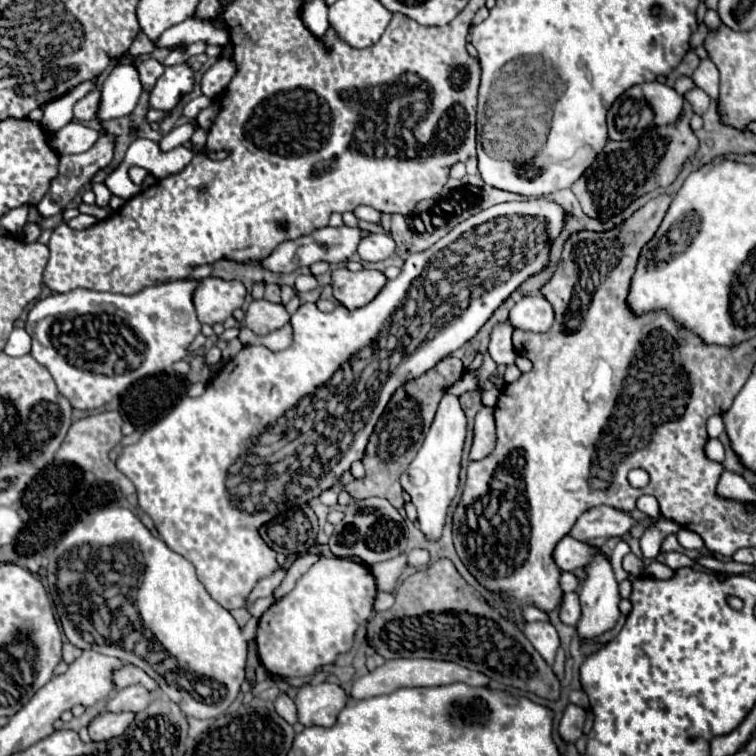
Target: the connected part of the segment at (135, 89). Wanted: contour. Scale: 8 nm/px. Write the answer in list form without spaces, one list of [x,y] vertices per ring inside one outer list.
[[[116,66],[102,84],[102,100],[98,120],[128,116],[142,94],[136,66]]]

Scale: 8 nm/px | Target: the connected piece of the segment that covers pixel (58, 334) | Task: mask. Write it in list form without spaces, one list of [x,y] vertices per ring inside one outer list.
[[[174,280],[144,288],[138,294],[110,294],[76,288],[66,294],[52,294],[36,300],[28,312],[26,332],[32,336],[32,358],[52,374],[58,392],[68,398],[76,410],[96,410],[108,406],[132,382],[168,370],[174,362],[190,356],[190,344],[200,332],[200,320],[192,304],[192,292],[200,280]]]

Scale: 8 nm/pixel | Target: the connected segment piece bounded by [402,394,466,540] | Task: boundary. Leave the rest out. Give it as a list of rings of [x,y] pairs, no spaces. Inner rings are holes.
[[[444,394],[444,398],[440,400],[436,418],[430,426],[430,432],[428,432],[418,456],[412,460],[412,464],[402,474],[402,488],[410,494],[412,504],[418,510],[420,530],[430,540],[440,538],[448,506],[450,506],[452,498],[456,496],[464,438],[466,438],[466,414],[460,406],[460,400],[458,400],[458,396]]]

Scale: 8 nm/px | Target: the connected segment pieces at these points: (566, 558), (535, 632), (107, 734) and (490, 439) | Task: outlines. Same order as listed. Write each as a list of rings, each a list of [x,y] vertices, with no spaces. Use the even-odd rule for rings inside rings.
[[[564,536],[564,538],[558,542],[558,546],[554,548],[552,558],[554,558],[554,562],[556,562],[556,566],[558,566],[560,570],[572,572],[572,570],[576,570],[576,568],[582,568],[582,566],[590,560],[592,552],[594,552],[592,546],[582,544],[582,542],[578,542],[578,540],[570,538],[570,536]]]
[[[528,622],[524,624],[524,634],[532,642],[532,646],[542,654],[542,658],[552,664],[556,650],[560,646],[556,628],[550,622]]]
[[[98,712],[88,724],[90,738],[110,740],[114,736],[120,736],[130,726],[132,720],[134,720],[132,712]]]
[[[480,408],[474,424],[474,444],[470,450],[470,460],[486,458],[496,446],[496,428],[494,428],[494,408]]]

